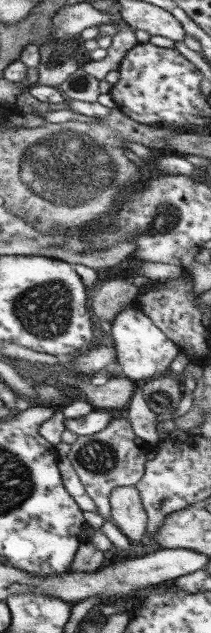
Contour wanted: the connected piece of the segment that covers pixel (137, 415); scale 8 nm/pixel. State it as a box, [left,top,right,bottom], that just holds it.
[126,383,160,446]

